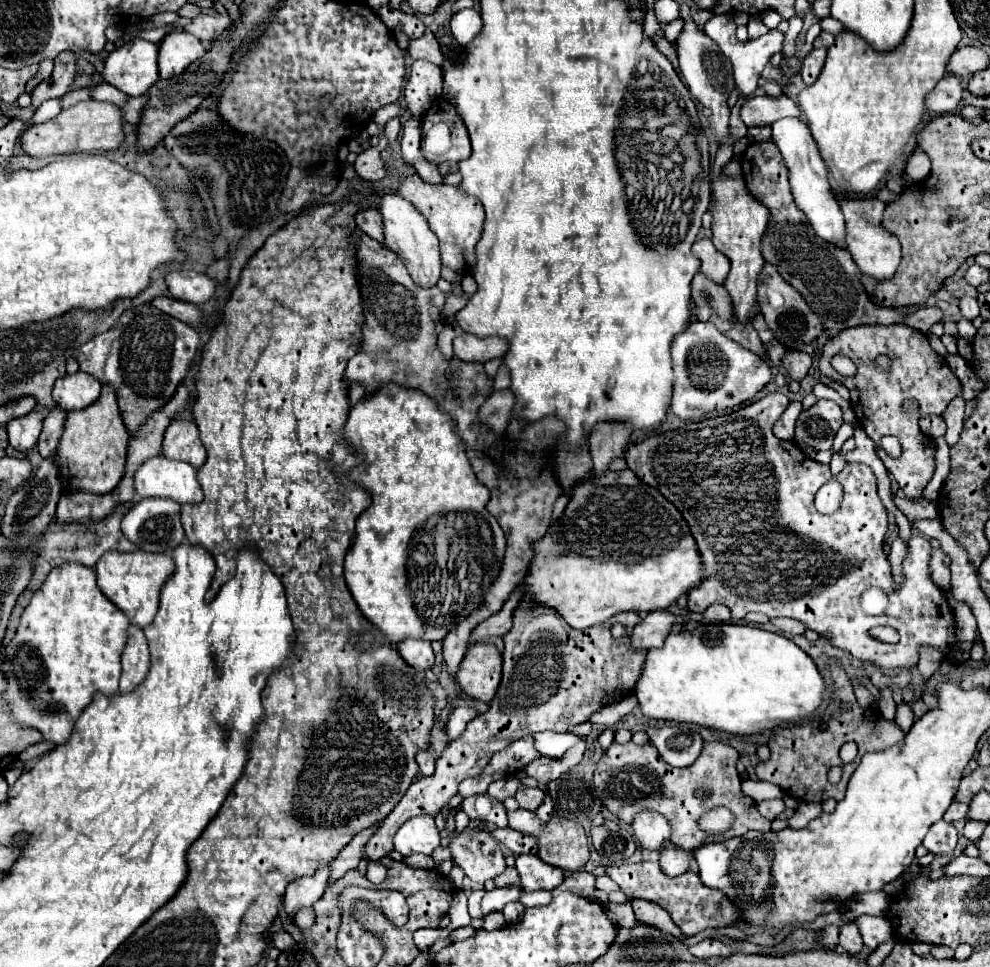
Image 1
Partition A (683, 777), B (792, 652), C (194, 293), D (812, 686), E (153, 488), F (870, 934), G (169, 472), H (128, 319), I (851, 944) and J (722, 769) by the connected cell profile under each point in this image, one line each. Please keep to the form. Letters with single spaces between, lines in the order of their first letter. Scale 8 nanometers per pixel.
A J
B D
C
E G
F
H
I

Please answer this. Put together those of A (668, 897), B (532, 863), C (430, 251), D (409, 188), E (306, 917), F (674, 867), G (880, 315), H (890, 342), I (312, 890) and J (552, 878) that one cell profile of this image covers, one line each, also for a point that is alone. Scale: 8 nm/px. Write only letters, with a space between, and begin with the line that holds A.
A
B J
C
D
E
F
G
H
I

